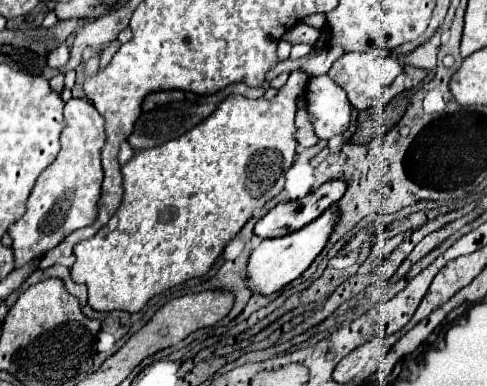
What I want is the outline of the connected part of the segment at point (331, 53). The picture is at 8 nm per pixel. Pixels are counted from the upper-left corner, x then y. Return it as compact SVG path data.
M323 48L319 54L315 54L315 56L305 56L305 58L301 58L301 60L283 60L283 62L279 62L277 66L273 66L269 72L267 72L267 76L265 76L265 82L271 82L277 74L281 74L281 72L291 72L291 70L305 70L309 76L317 76L317 74L325 74L325 72L329 72L329 68L331 68L331 64L339 58L339 56L343 56L343 50L341 48Z

